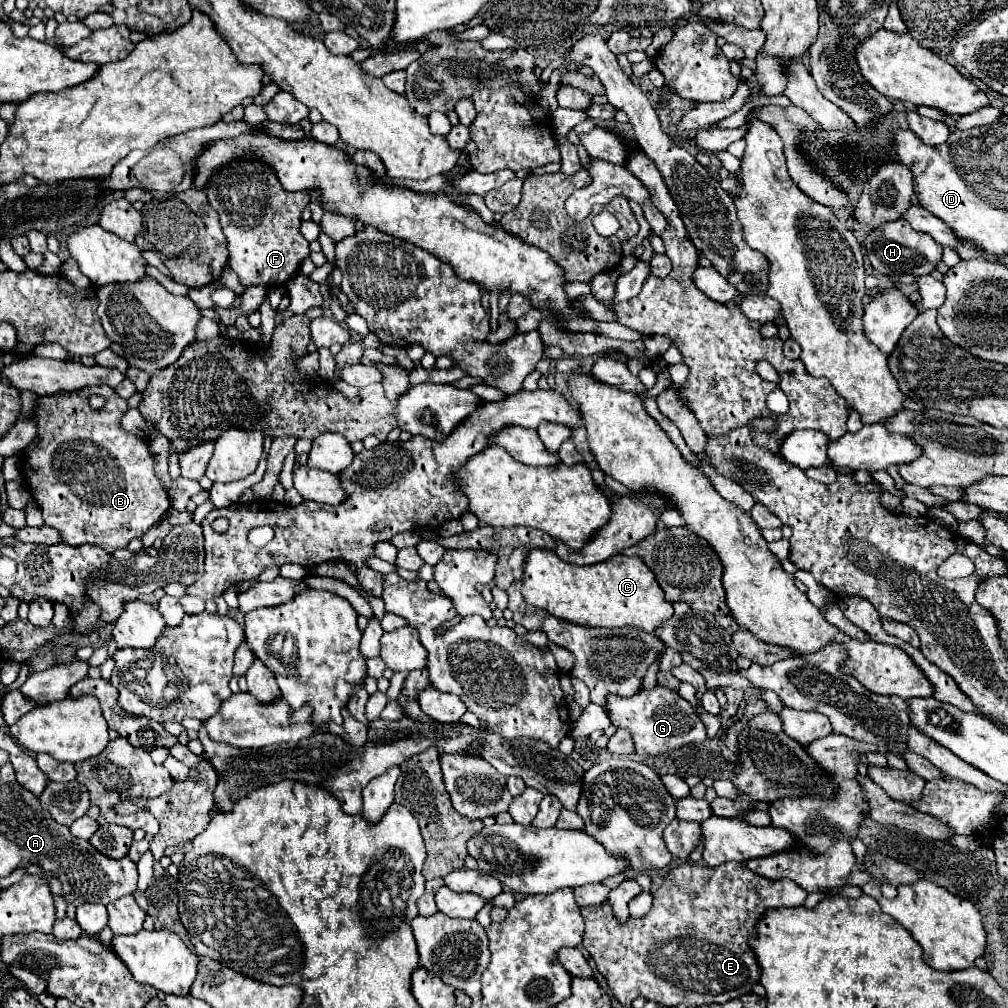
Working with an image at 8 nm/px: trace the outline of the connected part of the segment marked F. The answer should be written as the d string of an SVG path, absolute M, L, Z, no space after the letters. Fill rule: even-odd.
M238 158L236 162L230 160L226 166L222 166L222 170L214 172L206 186L206 196L210 200L210 206L218 212L220 226L228 240L228 266L240 276L240 282L244 286L272 286L276 282L282 286L298 274L302 260L310 256L310 244L300 234L302 210L310 202L308 192L282 190L274 168L266 166L260 158Z

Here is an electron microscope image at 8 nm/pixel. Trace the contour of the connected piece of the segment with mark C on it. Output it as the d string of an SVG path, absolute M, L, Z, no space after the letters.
M532 548L524 564L522 596L528 604L546 610L550 616L590 628L638 626L654 632L666 622L674 608L666 602L654 572L638 556L612 556L592 566L576 566L562 562L554 550Z

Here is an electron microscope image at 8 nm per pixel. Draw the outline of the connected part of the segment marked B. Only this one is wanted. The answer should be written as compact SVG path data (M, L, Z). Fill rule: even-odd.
M88 386L78 392L42 396L38 402L36 438L40 438L40 444L30 452L26 450L24 484L42 508L44 524L58 530L62 544L96 544L106 552L112 552L114 548L126 548L132 538L142 538L156 522L160 522L170 508L168 494L154 474L148 442L120 428L120 418L126 410L126 400L122 400L110 386ZM90 396L102 396L106 402L104 408L94 410L90 406Z

